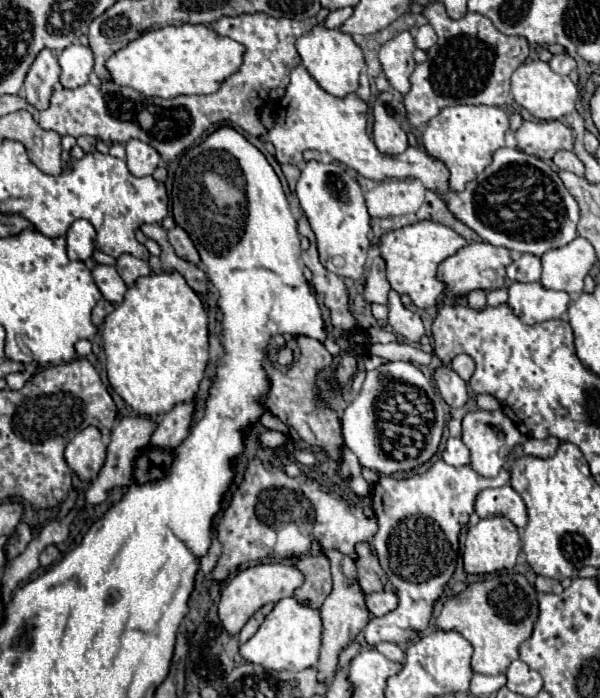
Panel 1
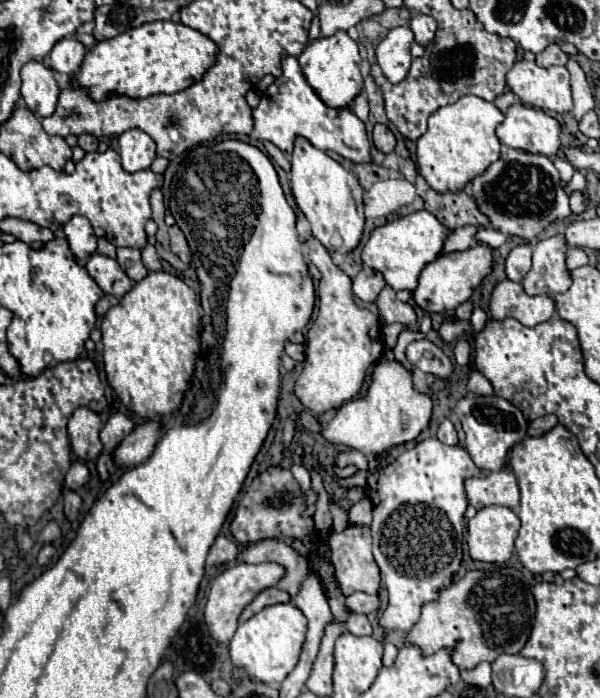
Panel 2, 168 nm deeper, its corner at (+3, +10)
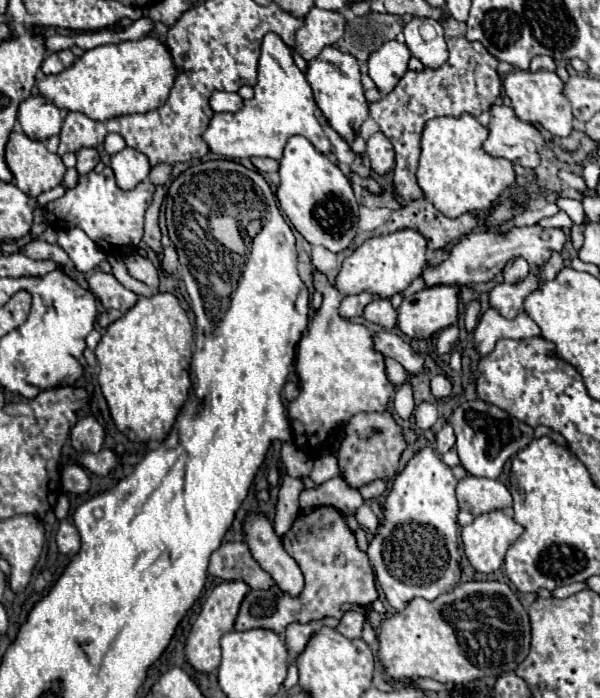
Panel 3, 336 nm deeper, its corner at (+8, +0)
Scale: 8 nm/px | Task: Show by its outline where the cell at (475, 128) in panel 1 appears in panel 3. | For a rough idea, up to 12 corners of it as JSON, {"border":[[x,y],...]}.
{"border":[[474,116],[428,120],[418,184],[446,218],[514,186]]}

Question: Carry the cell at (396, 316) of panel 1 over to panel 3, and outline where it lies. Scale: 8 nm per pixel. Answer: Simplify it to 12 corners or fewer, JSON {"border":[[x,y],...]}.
{"border":[[374,300],[364,308],[368,322],[386,330],[396,326],[390,300]]}

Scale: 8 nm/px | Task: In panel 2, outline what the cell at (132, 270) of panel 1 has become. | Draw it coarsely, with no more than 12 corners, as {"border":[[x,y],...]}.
{"border":[[117,248],[117,262],[133,282],[147,274],[141,250]]}

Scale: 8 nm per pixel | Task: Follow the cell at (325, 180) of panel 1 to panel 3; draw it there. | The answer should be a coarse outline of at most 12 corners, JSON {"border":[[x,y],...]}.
{"border":[[304,136],[280,160],[278,202],[312,244],[346,250],[358,202]]}

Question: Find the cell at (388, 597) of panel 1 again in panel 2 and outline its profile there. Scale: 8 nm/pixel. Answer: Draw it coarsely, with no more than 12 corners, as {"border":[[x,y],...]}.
{"border":[[355,592],[347,608],[357,614],[377,612],[379,596]]}

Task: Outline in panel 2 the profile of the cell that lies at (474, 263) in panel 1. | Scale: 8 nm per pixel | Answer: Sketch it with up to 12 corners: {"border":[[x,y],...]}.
{"border":[[475,244],[439,254],[423,268],[413,298],[451,312],[495,266]]}

